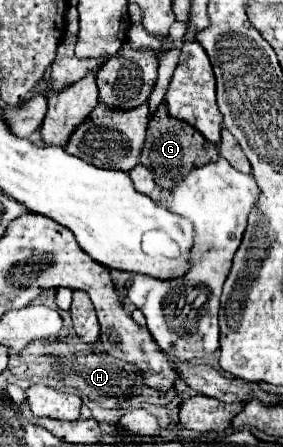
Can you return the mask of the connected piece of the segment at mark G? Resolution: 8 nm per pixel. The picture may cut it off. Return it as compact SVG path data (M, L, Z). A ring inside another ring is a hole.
M165 104L159 106L157 114L149 120L149 126L147 126L147 140L141 152L141 164L153 172L155 184L161 190L169 190L173 184L179 184L193 168L201 168L217 158L219 158L219 150L213 142L205 140L187 122L171 118Z

